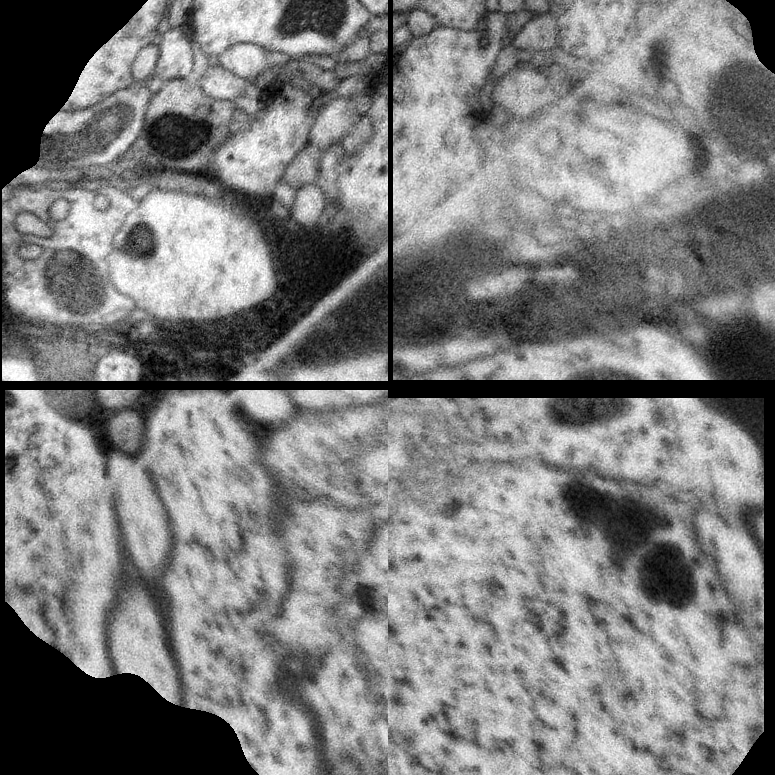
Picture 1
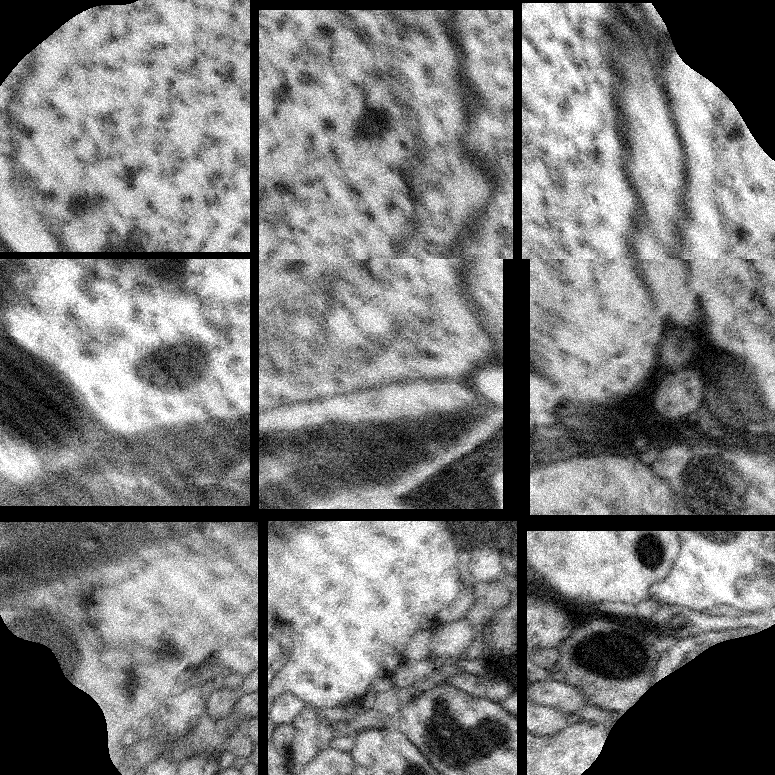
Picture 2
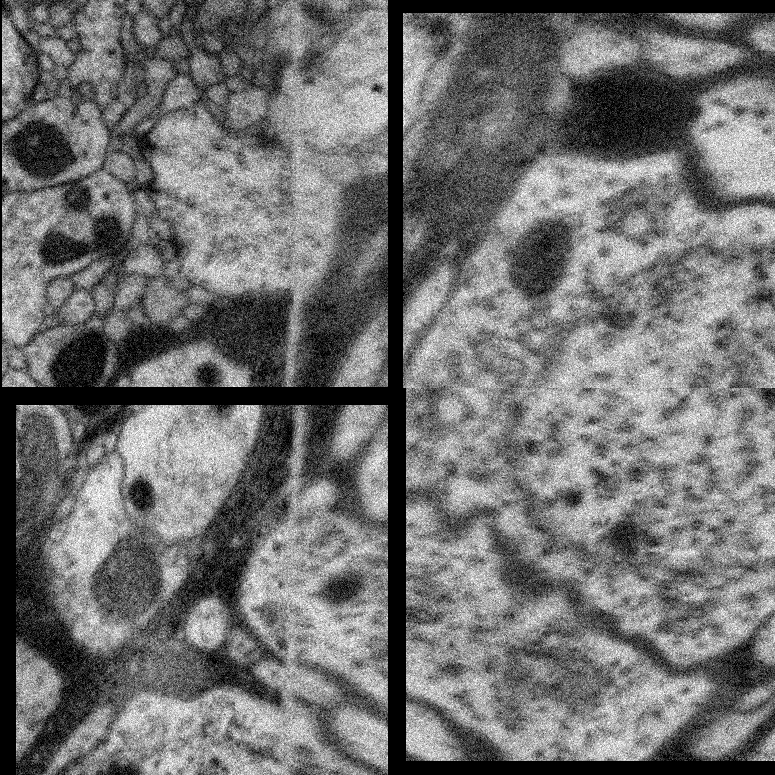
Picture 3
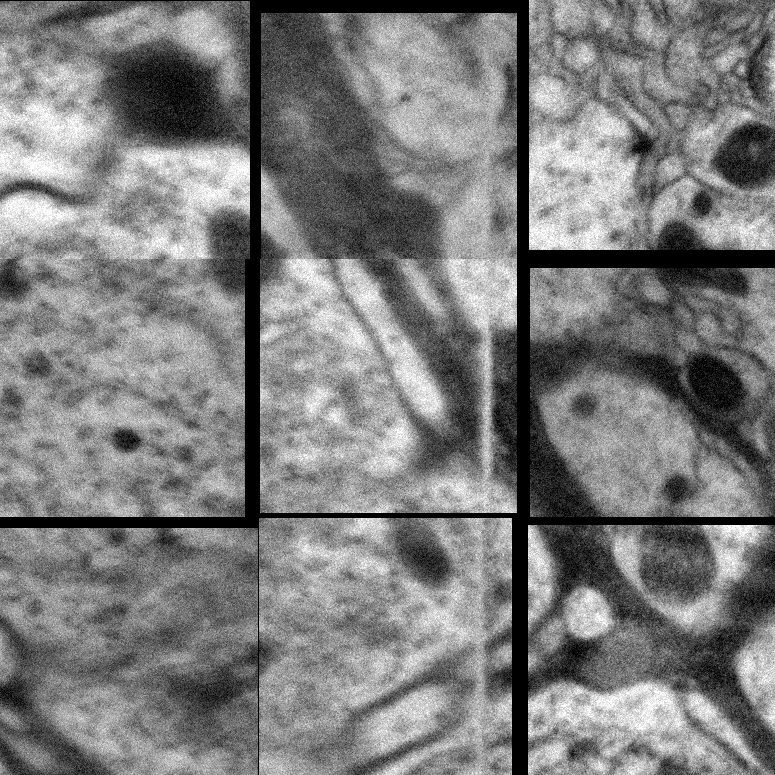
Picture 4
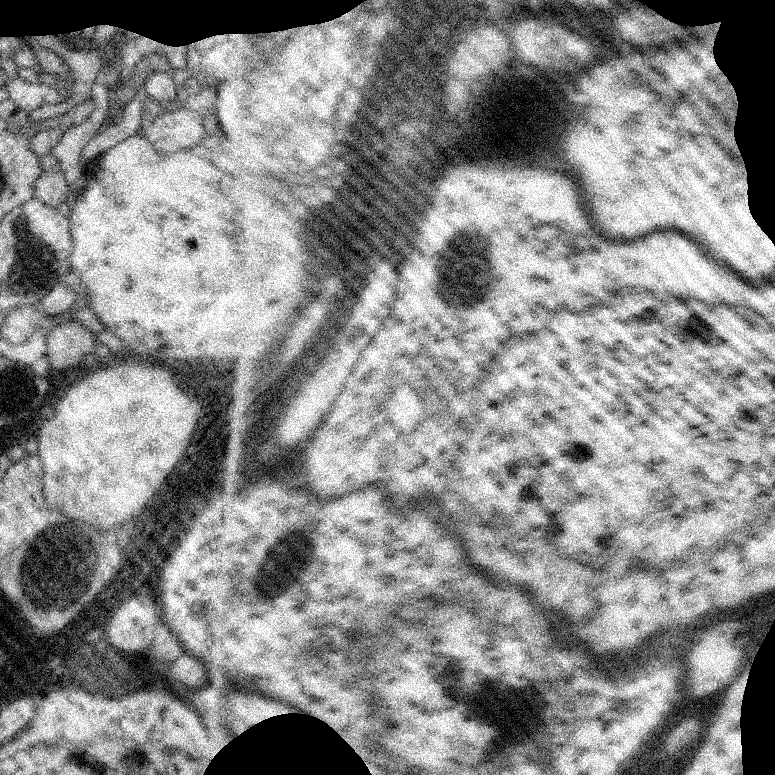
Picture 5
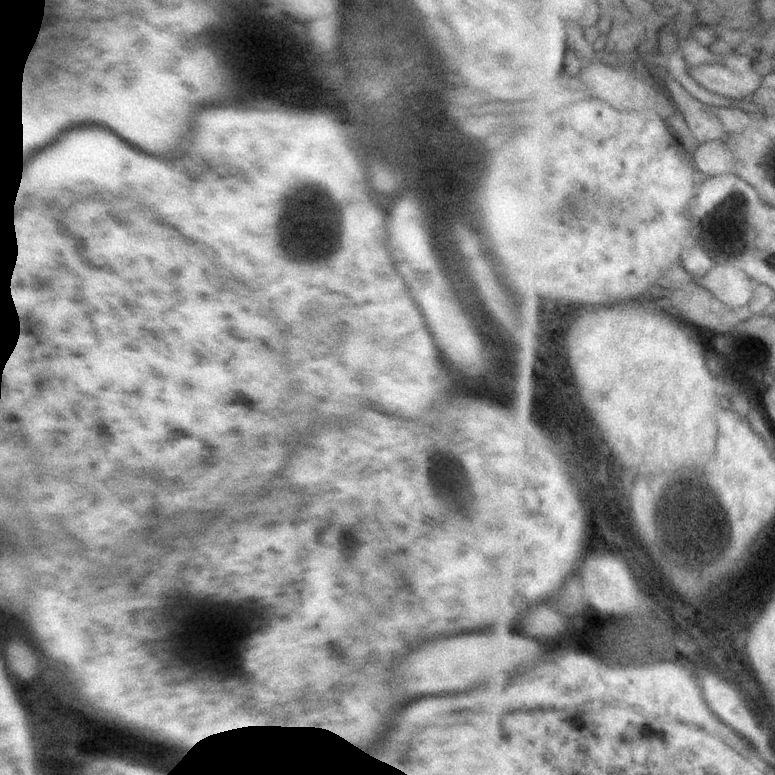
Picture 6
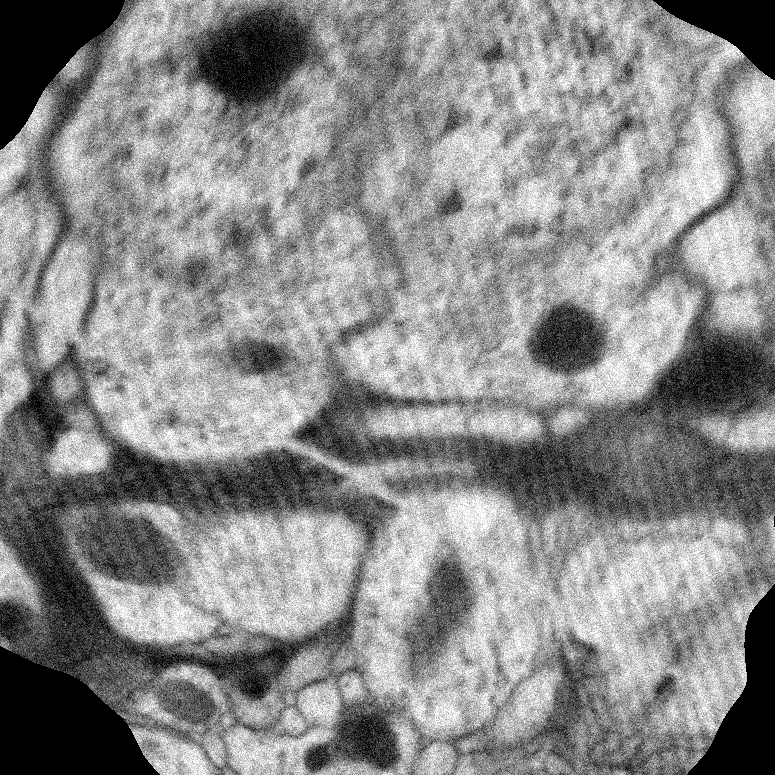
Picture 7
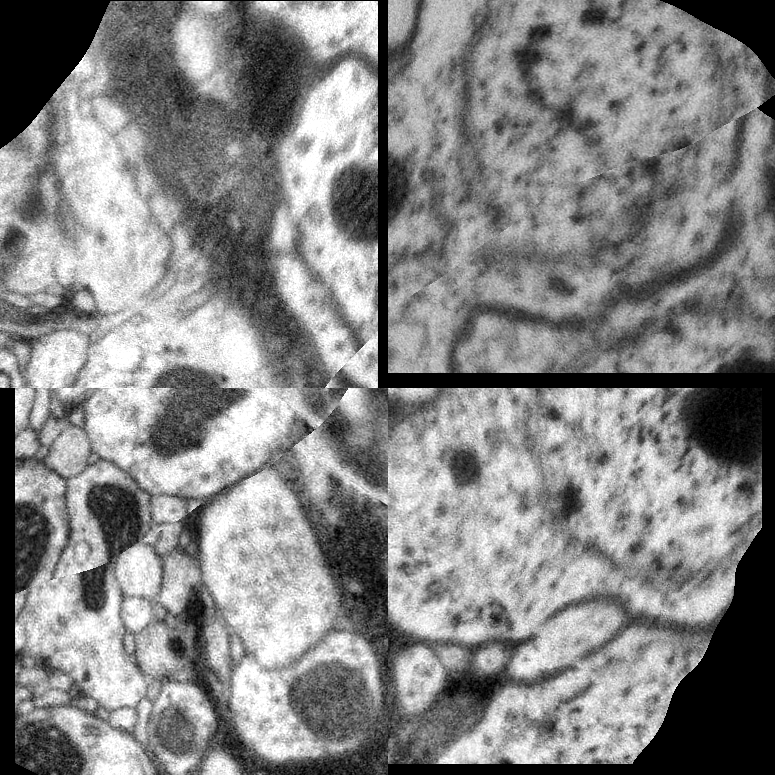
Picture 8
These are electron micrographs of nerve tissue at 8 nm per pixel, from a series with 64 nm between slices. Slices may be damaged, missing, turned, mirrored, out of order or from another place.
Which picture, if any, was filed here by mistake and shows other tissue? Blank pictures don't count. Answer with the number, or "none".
none

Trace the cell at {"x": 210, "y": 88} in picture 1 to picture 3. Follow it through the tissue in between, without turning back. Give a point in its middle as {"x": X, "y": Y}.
{"x": 78, "y": 307}

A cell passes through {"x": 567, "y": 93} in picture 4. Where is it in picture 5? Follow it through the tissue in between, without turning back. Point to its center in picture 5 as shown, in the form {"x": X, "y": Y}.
{"x": 173, "y": 132}

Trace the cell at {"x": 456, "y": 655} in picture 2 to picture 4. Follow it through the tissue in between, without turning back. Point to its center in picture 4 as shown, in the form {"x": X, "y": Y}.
{"x": 652, "y": 290}

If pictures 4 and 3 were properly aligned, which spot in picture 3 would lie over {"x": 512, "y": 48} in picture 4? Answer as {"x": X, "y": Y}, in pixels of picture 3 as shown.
{"x": 269, "y": 45}

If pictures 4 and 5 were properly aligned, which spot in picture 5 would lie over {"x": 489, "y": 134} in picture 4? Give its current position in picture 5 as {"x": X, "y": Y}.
{"x": 239, "y": 150}

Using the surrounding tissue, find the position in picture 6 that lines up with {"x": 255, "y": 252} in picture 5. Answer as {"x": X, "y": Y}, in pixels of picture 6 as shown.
{"x": 532, "y": 189}

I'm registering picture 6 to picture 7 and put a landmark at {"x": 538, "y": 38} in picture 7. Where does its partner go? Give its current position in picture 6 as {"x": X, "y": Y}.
{"x": 64, "y": 391}

